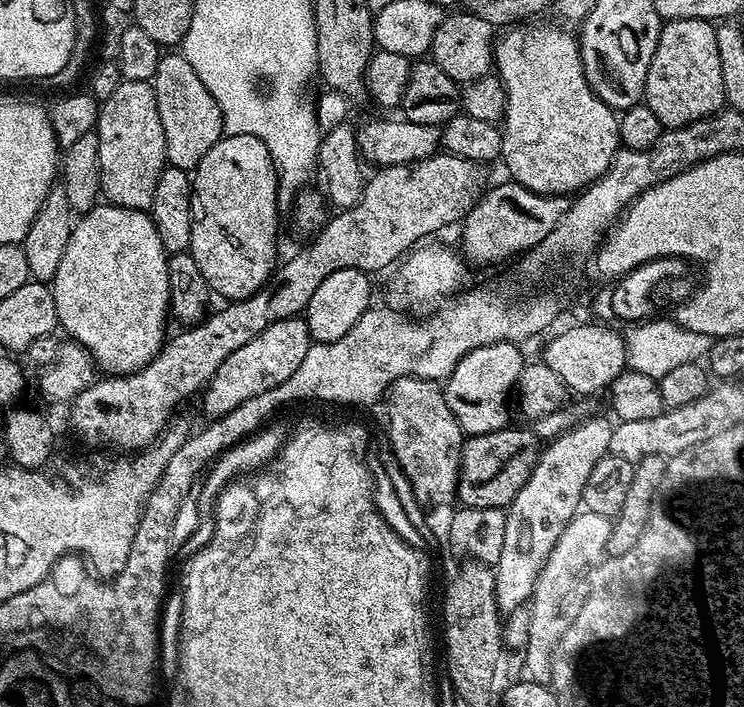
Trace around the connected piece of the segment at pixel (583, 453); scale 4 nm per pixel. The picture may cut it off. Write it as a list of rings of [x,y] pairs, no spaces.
[[[587,418],[557,436],[541,451],[526,486],[522,486],[512,503],[507,505],[506,538],[502,538],[502,554],[494,565],[496,601],[500,603],[501,609],[520,608],[523,604],[525,607],[531,601],[536,578],[544,568],[545,560],[564,533],[565,526],[581,507],[584,487],[594,466],[609,455],[612,430],[611,423]]]

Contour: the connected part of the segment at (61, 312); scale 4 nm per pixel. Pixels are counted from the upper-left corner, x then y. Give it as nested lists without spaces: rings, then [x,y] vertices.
[[[107,202],[97,203],[96,207],[83,213],[73,223],[72,233],[66,242],[66,251],[62,253],[62,262],[58,262],[58,274],[50,281],[50,287],[54,294],[54,306],[56,307],[56,319],[61,329],[69,332],[75,343],[82,345],[92,357],[95,367],[101,373],[113,376],[127,376],[129,372],[137,372],[144,368],[153,358],[159,354],[166,343],[164,336],[164,323],[170,320],[170,278],[168,277],[168,257],[162,246],[162,238],[158,238],[158,230],[154,226],[151,215],[147,211],[138,208],[119,208],[116,204]]]

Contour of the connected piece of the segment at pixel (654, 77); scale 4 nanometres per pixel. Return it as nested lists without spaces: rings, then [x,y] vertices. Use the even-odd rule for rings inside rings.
[[[669,20],[661,27],[642,100],[667,129],[682,128],[725,107],[716,28],[709,21]]]

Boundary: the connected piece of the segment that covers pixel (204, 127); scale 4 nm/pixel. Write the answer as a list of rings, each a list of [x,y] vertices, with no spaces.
[[[172,50],[169,54],[161,55],[156,75],[150,83],[156,91],[158,102],[158,118],[162,118],[162,134],[166,134],[166,154],[168,164],[191,173],[206,158],[206,150],[220,141],[225,135],[222,114],[218,110],[218,102],[202,86],[202,78],[194,74],[194,66],[186,62],[183,51]]]

